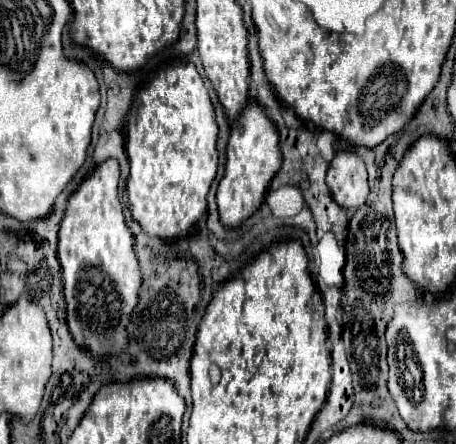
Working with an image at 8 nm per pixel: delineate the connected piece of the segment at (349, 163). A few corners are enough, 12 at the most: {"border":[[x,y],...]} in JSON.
{"border":[[338,151],[326,183],[346,209],[362,207],[370,193],[366,165]]}

